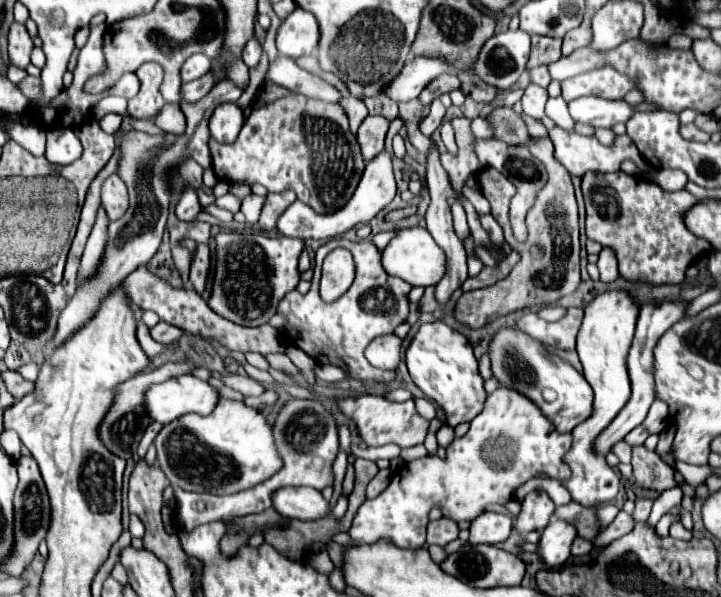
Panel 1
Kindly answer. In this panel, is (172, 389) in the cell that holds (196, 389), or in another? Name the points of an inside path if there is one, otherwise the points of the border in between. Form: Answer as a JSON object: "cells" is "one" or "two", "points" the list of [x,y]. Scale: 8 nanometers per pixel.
{"cells":"one","points":[[184,390]]}

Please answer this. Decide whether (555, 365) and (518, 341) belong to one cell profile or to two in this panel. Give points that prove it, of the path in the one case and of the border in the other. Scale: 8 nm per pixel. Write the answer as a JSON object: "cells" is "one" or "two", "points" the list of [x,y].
{"cells":"one","points":[[536,361]]}

